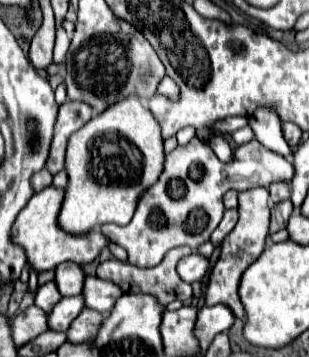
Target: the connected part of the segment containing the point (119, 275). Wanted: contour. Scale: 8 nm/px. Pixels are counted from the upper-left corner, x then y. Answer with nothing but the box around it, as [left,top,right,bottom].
[96,247,192,305]

